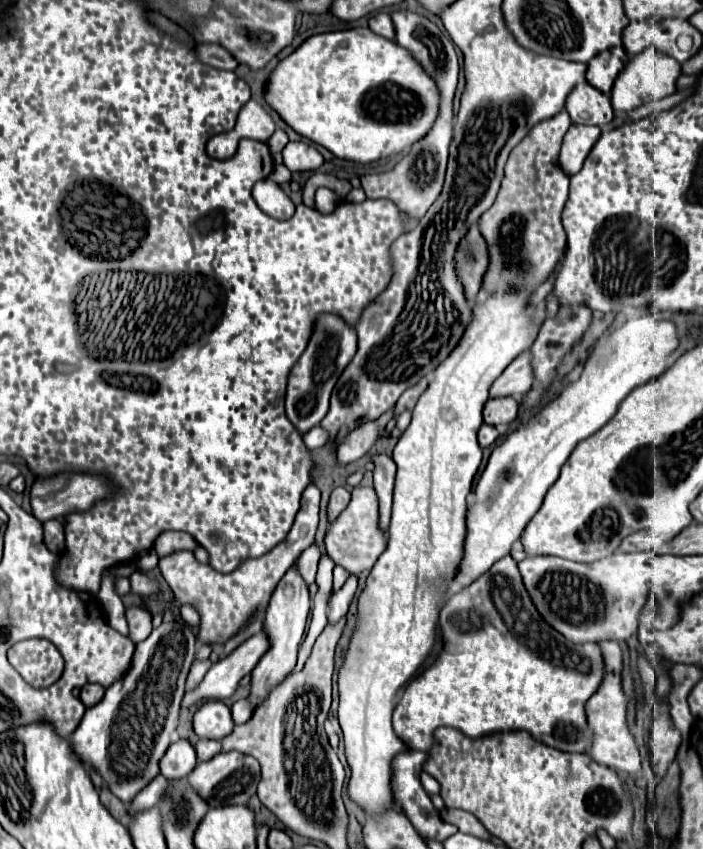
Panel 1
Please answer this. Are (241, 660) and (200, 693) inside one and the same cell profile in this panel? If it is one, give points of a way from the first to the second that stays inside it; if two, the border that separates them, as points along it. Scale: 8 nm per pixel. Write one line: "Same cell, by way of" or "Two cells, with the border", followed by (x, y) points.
Same cell, by way of (222, 683)

